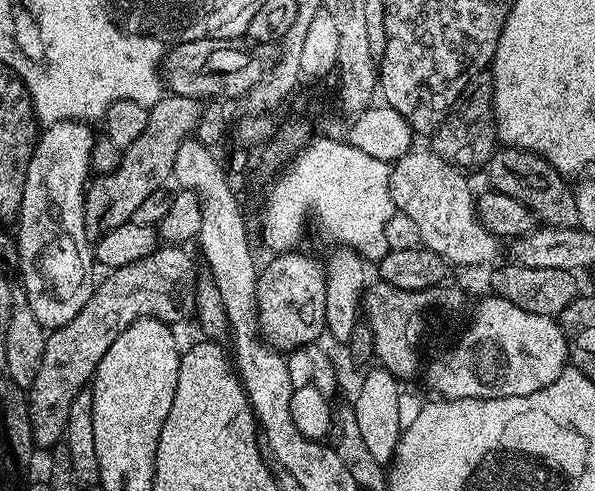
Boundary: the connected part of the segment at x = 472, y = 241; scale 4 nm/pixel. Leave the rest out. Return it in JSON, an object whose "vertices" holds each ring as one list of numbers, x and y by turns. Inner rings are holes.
{"vertices":[[432,149,409,150,405,156,392,164,389,173,394,208,407,213,407,217,411,217,415,225,419,225,419,237,424,250,434,251,440,259,445,260,446,264,453,266,454,263,457,267,481,267,484,263,493,262,496,264,502,244,497,236,492,235,479,221,475,191,469,188,468,181,461,175,464,174,458,168,443,161,443,157,439,157]]}

